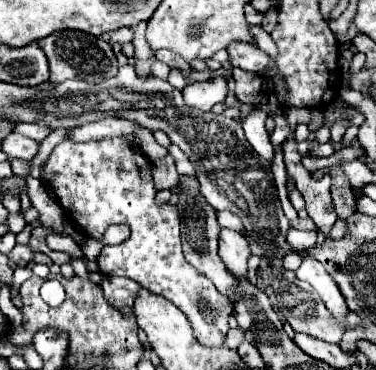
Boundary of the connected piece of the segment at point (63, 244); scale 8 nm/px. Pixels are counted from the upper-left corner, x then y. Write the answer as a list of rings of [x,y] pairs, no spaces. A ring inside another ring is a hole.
[[[48,235],[46,242],[52,250],[66,252],[68,254],[72,254],[73,252],[73,254],[78,255],[79,258],[80,254],[82,254],[78,245],[71,238],[60,235]]]

